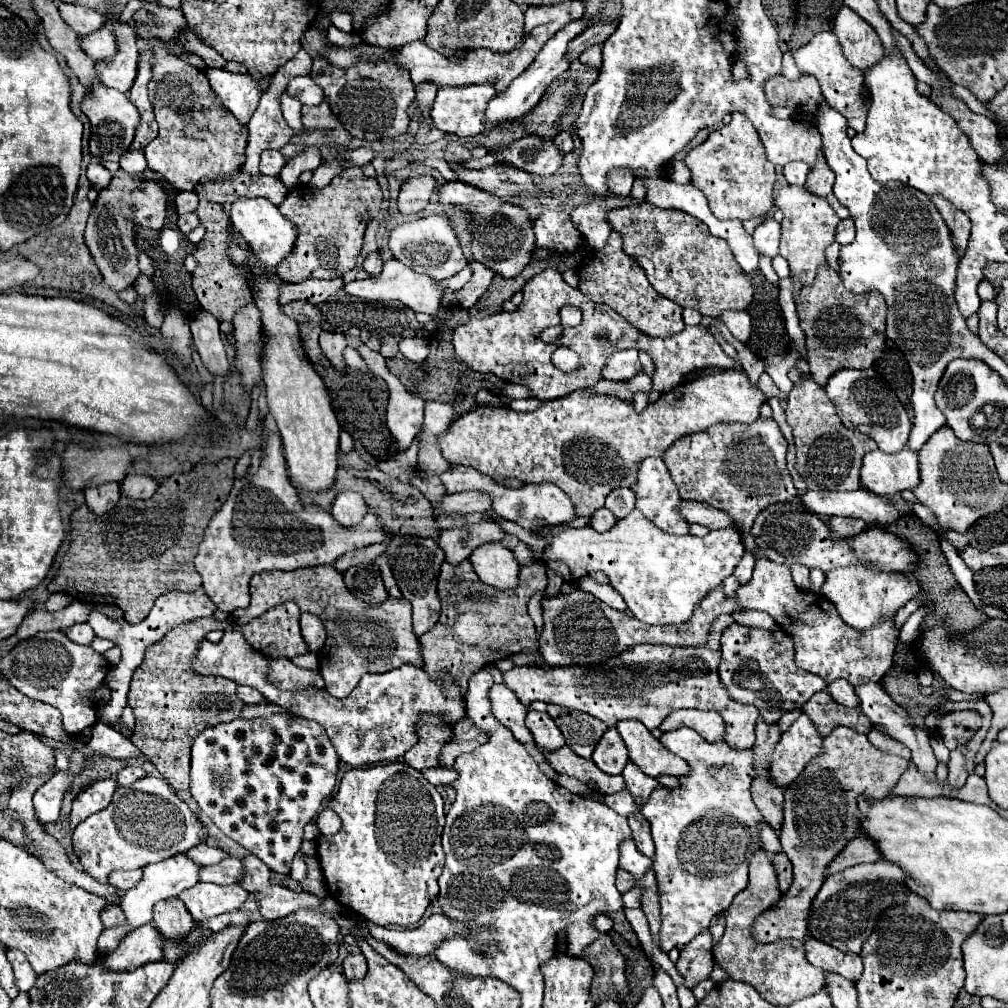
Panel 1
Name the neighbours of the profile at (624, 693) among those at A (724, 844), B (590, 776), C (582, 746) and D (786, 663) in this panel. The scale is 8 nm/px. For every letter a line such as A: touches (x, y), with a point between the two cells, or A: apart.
A: touches (732, 747)
B: apart
C: touches (580, 711)
D: touches (722, 679)

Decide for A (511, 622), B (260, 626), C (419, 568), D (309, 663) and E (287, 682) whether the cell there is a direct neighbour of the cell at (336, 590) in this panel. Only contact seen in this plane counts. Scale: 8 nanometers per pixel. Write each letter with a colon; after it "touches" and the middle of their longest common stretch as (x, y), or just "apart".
A: touches (421, 651)
B: touches (272, 607)
C: touches (412, 616)
D: touches (317, 661)
E: touches (323, 679)

